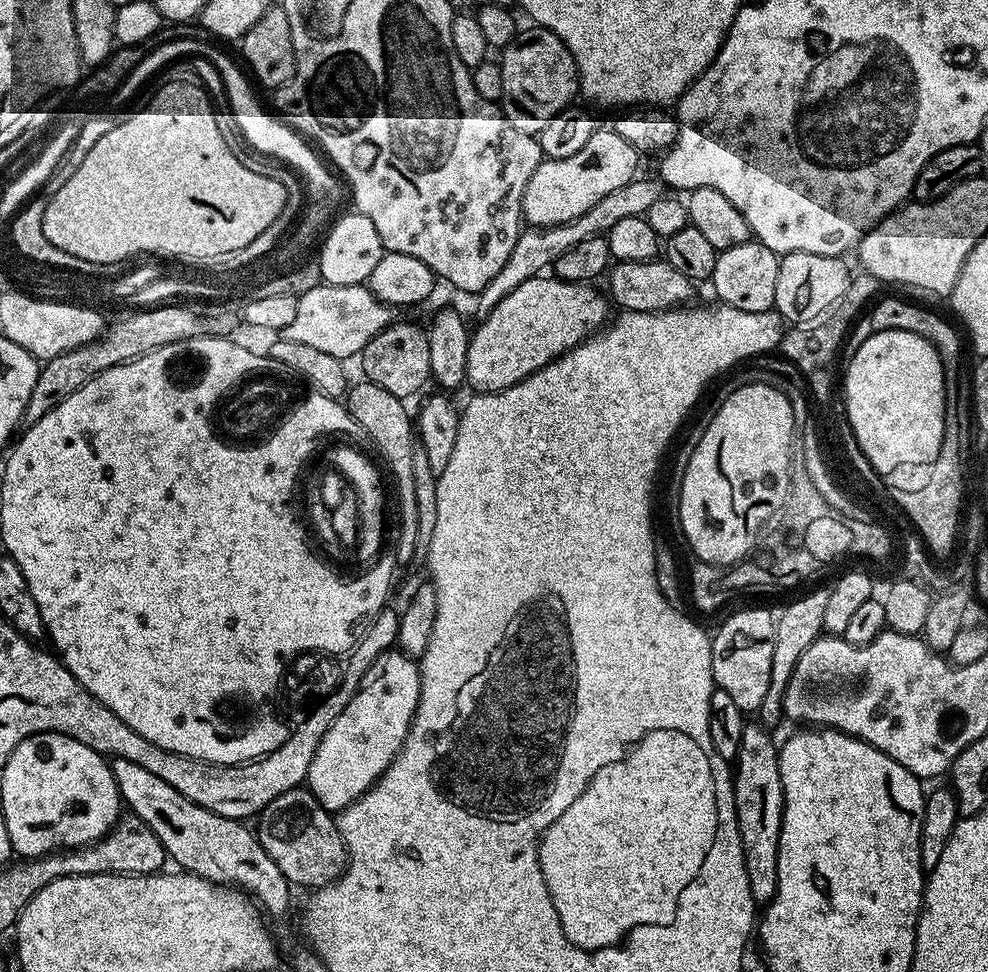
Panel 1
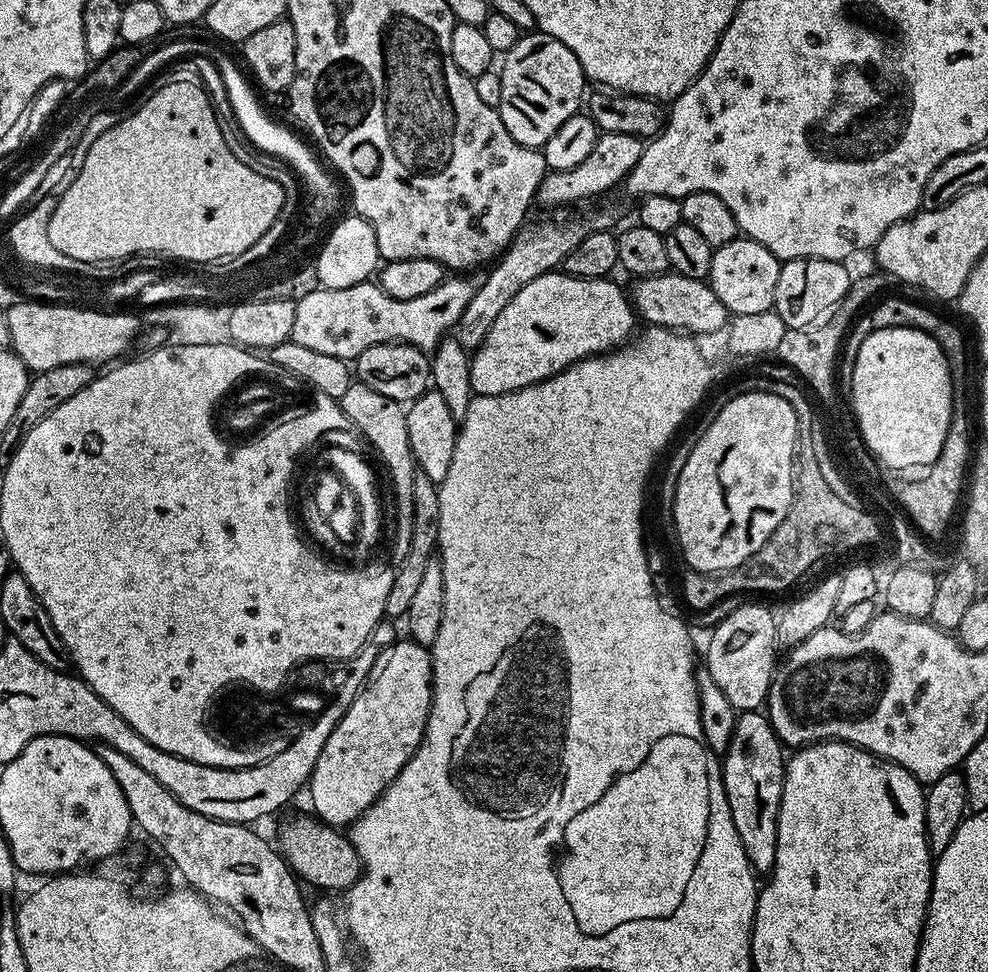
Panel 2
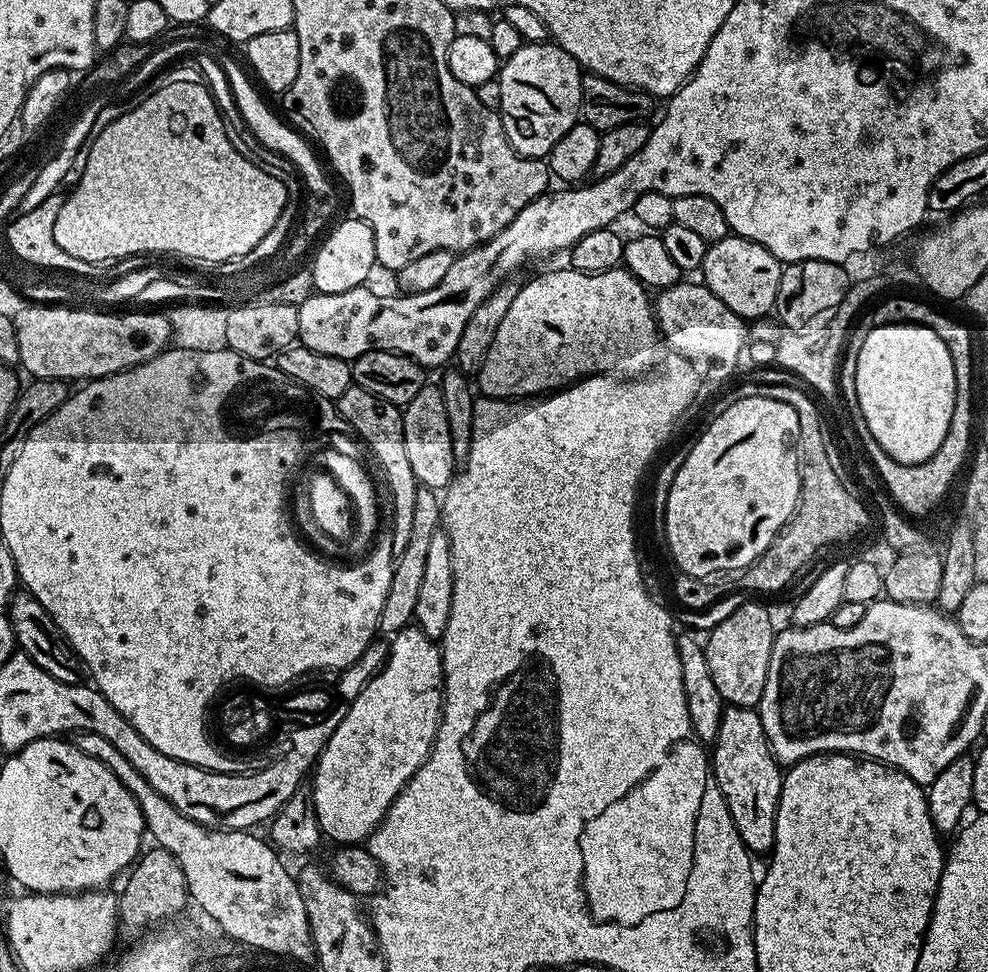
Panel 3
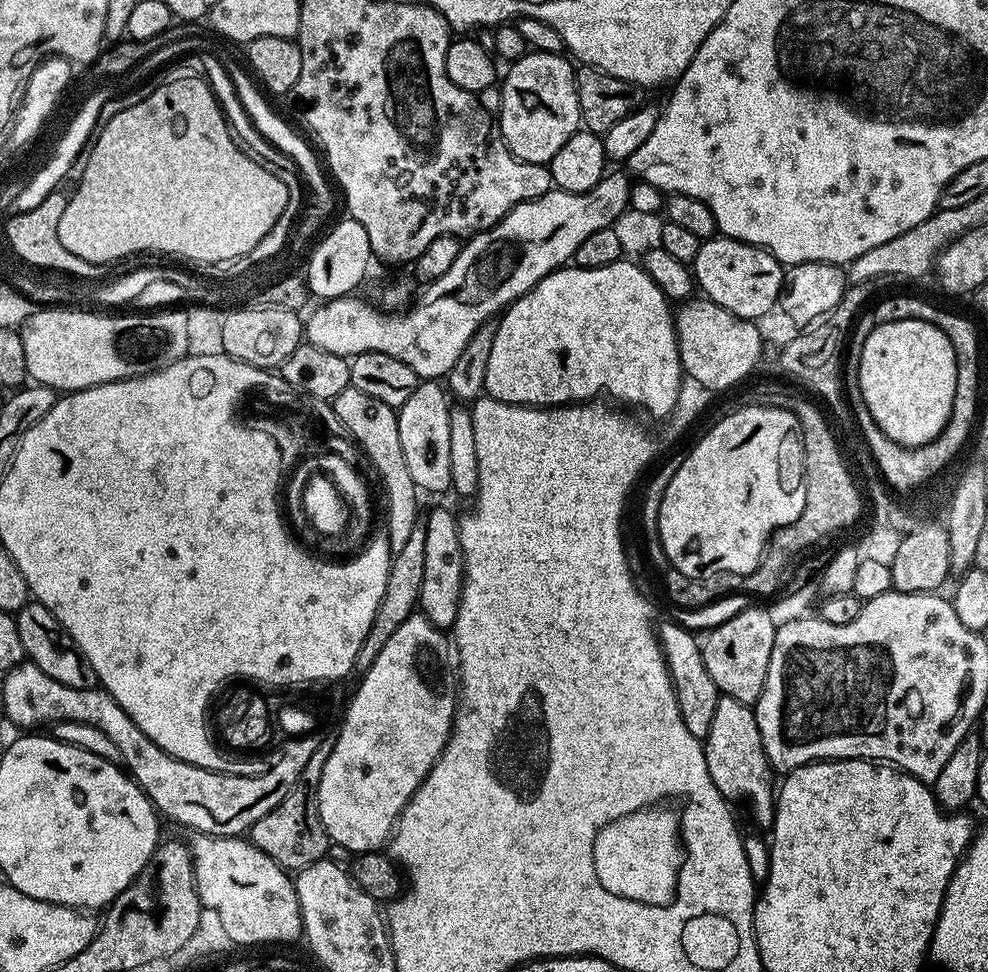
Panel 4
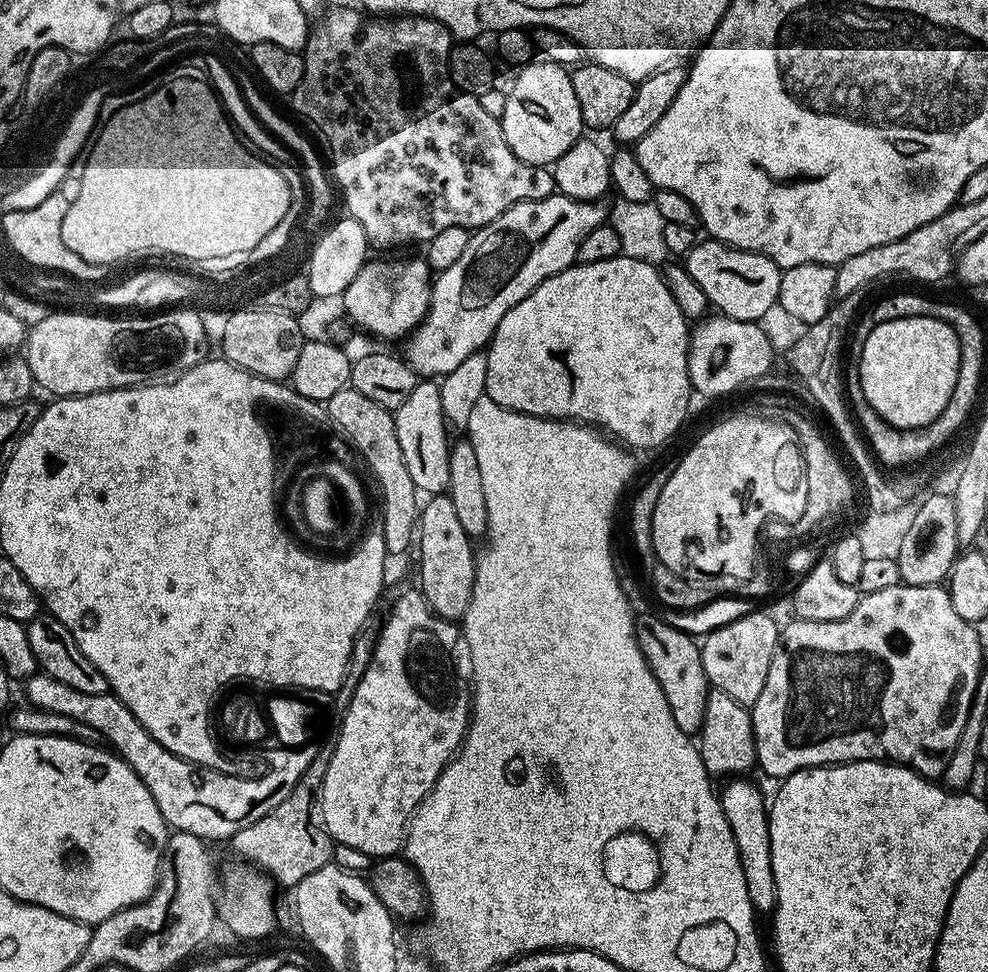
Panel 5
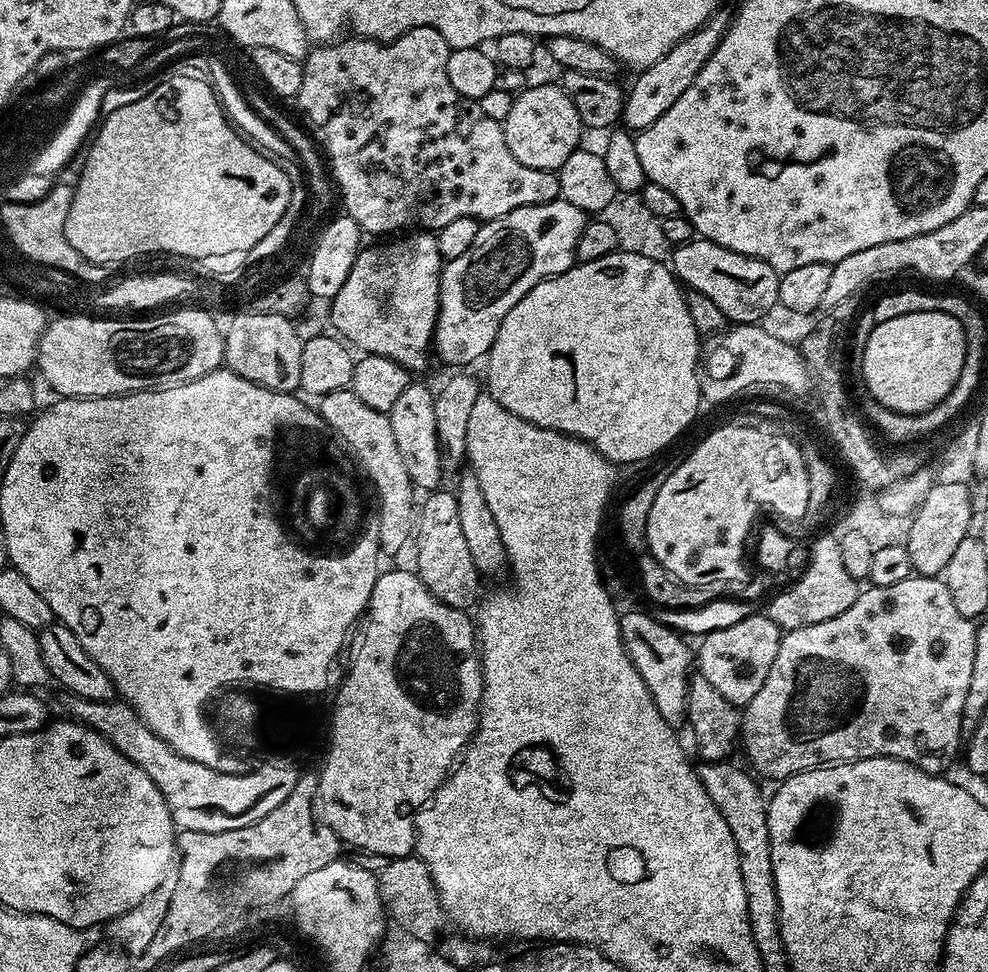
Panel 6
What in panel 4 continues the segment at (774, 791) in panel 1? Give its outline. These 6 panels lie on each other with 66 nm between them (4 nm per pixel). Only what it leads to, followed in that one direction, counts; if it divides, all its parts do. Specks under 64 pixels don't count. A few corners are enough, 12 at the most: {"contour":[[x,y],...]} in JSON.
{"contour":[[721,695],[702,743],[725,800],[771,829],[774,769],[753,705]]}

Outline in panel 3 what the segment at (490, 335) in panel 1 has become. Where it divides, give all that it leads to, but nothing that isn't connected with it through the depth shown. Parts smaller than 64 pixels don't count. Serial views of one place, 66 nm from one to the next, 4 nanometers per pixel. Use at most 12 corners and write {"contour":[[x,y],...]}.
{"contour":[[621,266],[556,268],[520,293],[482,362],[485,397],[635,378],[662,337]]}

